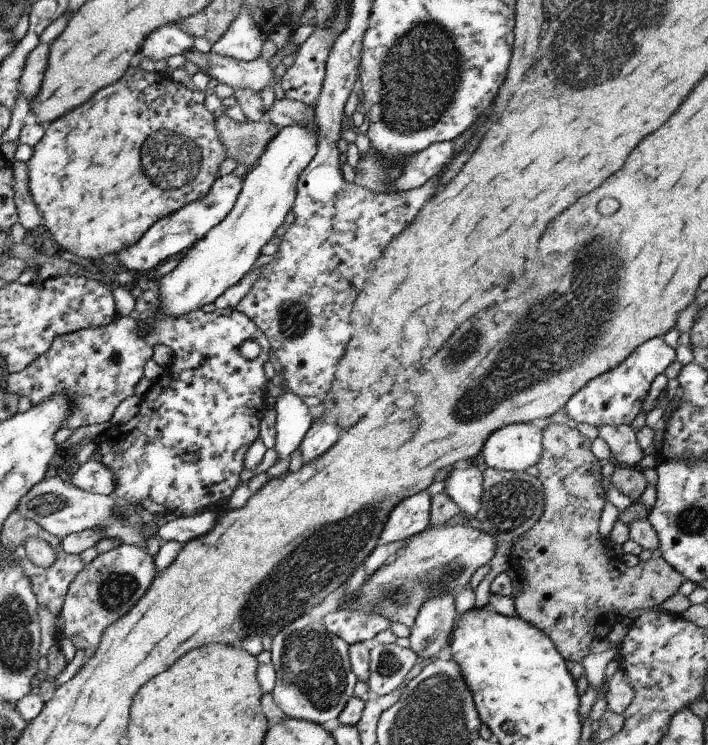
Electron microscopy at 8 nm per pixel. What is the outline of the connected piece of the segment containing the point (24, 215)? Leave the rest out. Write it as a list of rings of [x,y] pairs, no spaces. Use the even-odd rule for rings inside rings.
[[[15,161],[10,166],[13,170],[13,197],[16,218],[25,231],[33,230],[41,225],[42,219],[29,194],[27,168],[23,162]]]

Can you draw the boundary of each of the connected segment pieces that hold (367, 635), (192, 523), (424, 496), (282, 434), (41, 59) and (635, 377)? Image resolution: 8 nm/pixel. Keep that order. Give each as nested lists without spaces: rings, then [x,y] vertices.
[[[339,611],[327,613],[322,626],[347,645],[357,642],[371,643],[379,632],[389,629],[391,622],[381,614]]]
[[[209,510],[198,515],[174,517],[171,522],[167,522],[163,528],[156,531],[156,536],[161,538],[162,543],[174,540],[183,545],[185,542],[209,532],[213,528],[215,520],[217,520],[216,514]]]
[[[425,491],[399,500],[399,504],[389,512],[376,545],[407,540],[407,538],[419,534],[421,530],[428,527],[429,510],[430,497]]]
[[[281,385],[285,390],[277,396],[275,400],[275,405],[272,408],[277,413],[275,415],[275,445],[273,450],[277,452],[277,460],[275,464],[271,466],[265,474],[267,474],[267,479],[273,478],[273,476],[283,476],[285,472],[288,472],[287,467],[289,464],[289,454],[293,452],[296,448],[299,447],[305,432],[310,429],[311,422],[313,420],[313,412],[308,409],[305,404],[302,403],[302,400],[293,395],[293,392]]]
[[[38,43],[25,58],[25,66],[23,66],[23,72],[19,76],[17,88],[28,105],[35,98],[35,94],[39,94],[41,80],[43,80],[43,74],[46,70],[47,56],[48,45]]]
[[[655,337],[643,342],[635,351],[631,352],[619,366],[599,374],[579,392],[575,392],[567,404],[563,406],[569,420],[577,424],[587,424],[598,429],[604,425],[630,425],[640,412],[642,403],[647,397],[653,379],[662,374],[675,356],[675,350],[665,344],[663,337]]]

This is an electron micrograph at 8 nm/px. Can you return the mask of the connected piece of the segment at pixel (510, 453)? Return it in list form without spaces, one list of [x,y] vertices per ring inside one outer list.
[[[538,423],[507,424],[487,436],[477,462],[503,472],[525,472],[539,462],[542,440]]]

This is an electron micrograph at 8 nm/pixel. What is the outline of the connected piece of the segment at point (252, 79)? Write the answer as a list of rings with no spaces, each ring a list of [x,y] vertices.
[[[195,49],[184,52],[185,60],[193,62],[200,72],[217,83],[230,86],[233,91],[237,88],[249,88],[260,92],[263,88],[273,88],[279,79],[273,74],[273,68],[268,66],[268,60],[255,58],[253,61],[239,61],[230,57],[219,56],[215,52],[203,54]]]

